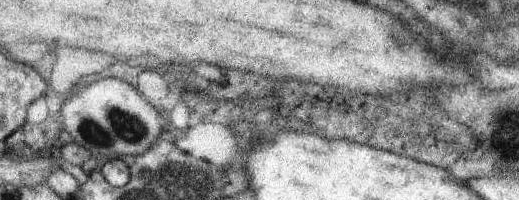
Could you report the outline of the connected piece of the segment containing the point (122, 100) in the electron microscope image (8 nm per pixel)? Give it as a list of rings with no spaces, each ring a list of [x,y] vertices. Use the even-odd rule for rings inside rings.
[[[100,80],[88,88],[84,88],[80,94],[72,96],[68,102],[63,103],[62,116],[64,130],[74,138],[73,142],[81,144],[90,150],[95,159],[120,158],[126,155],[141,155],[156,145],[158,138],[164,134],[164,114],[151,103],[137,88],[122,82],[122,80]]]

